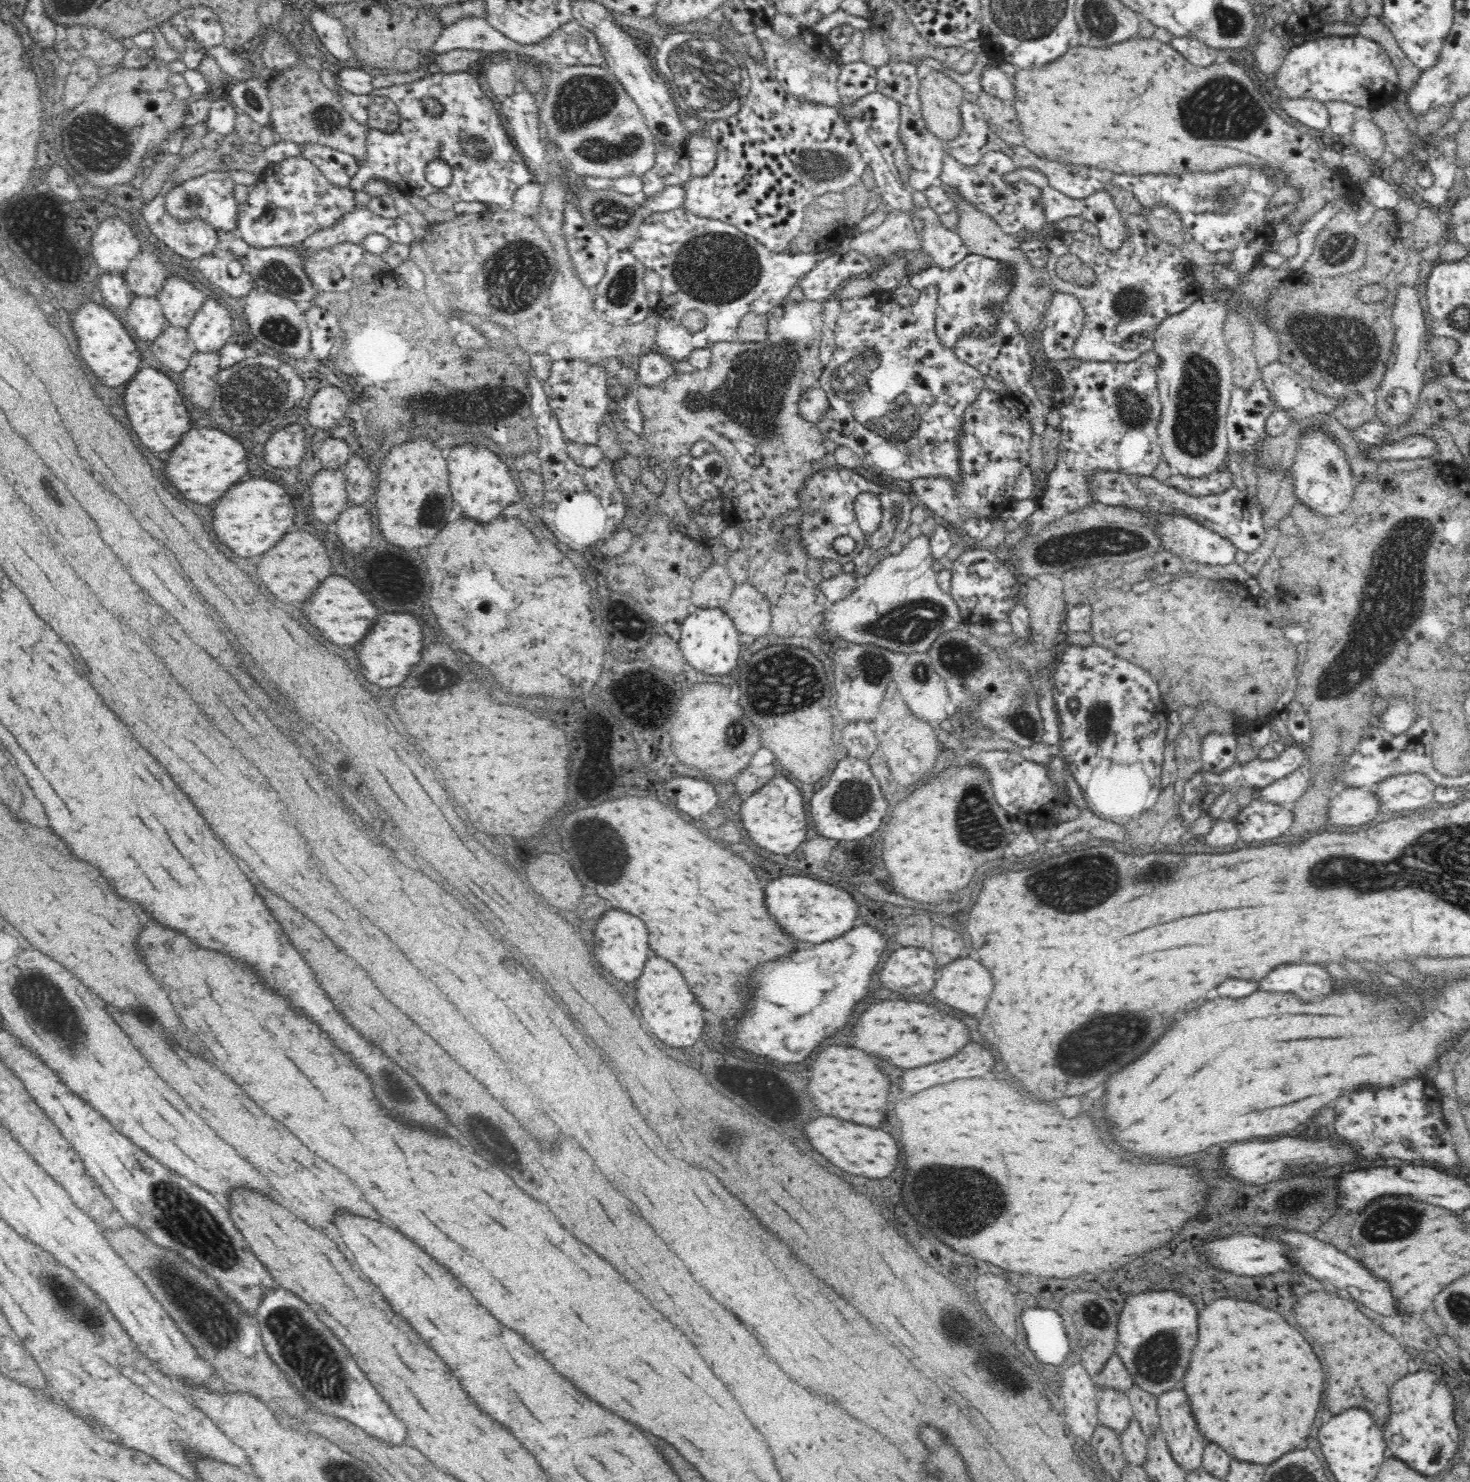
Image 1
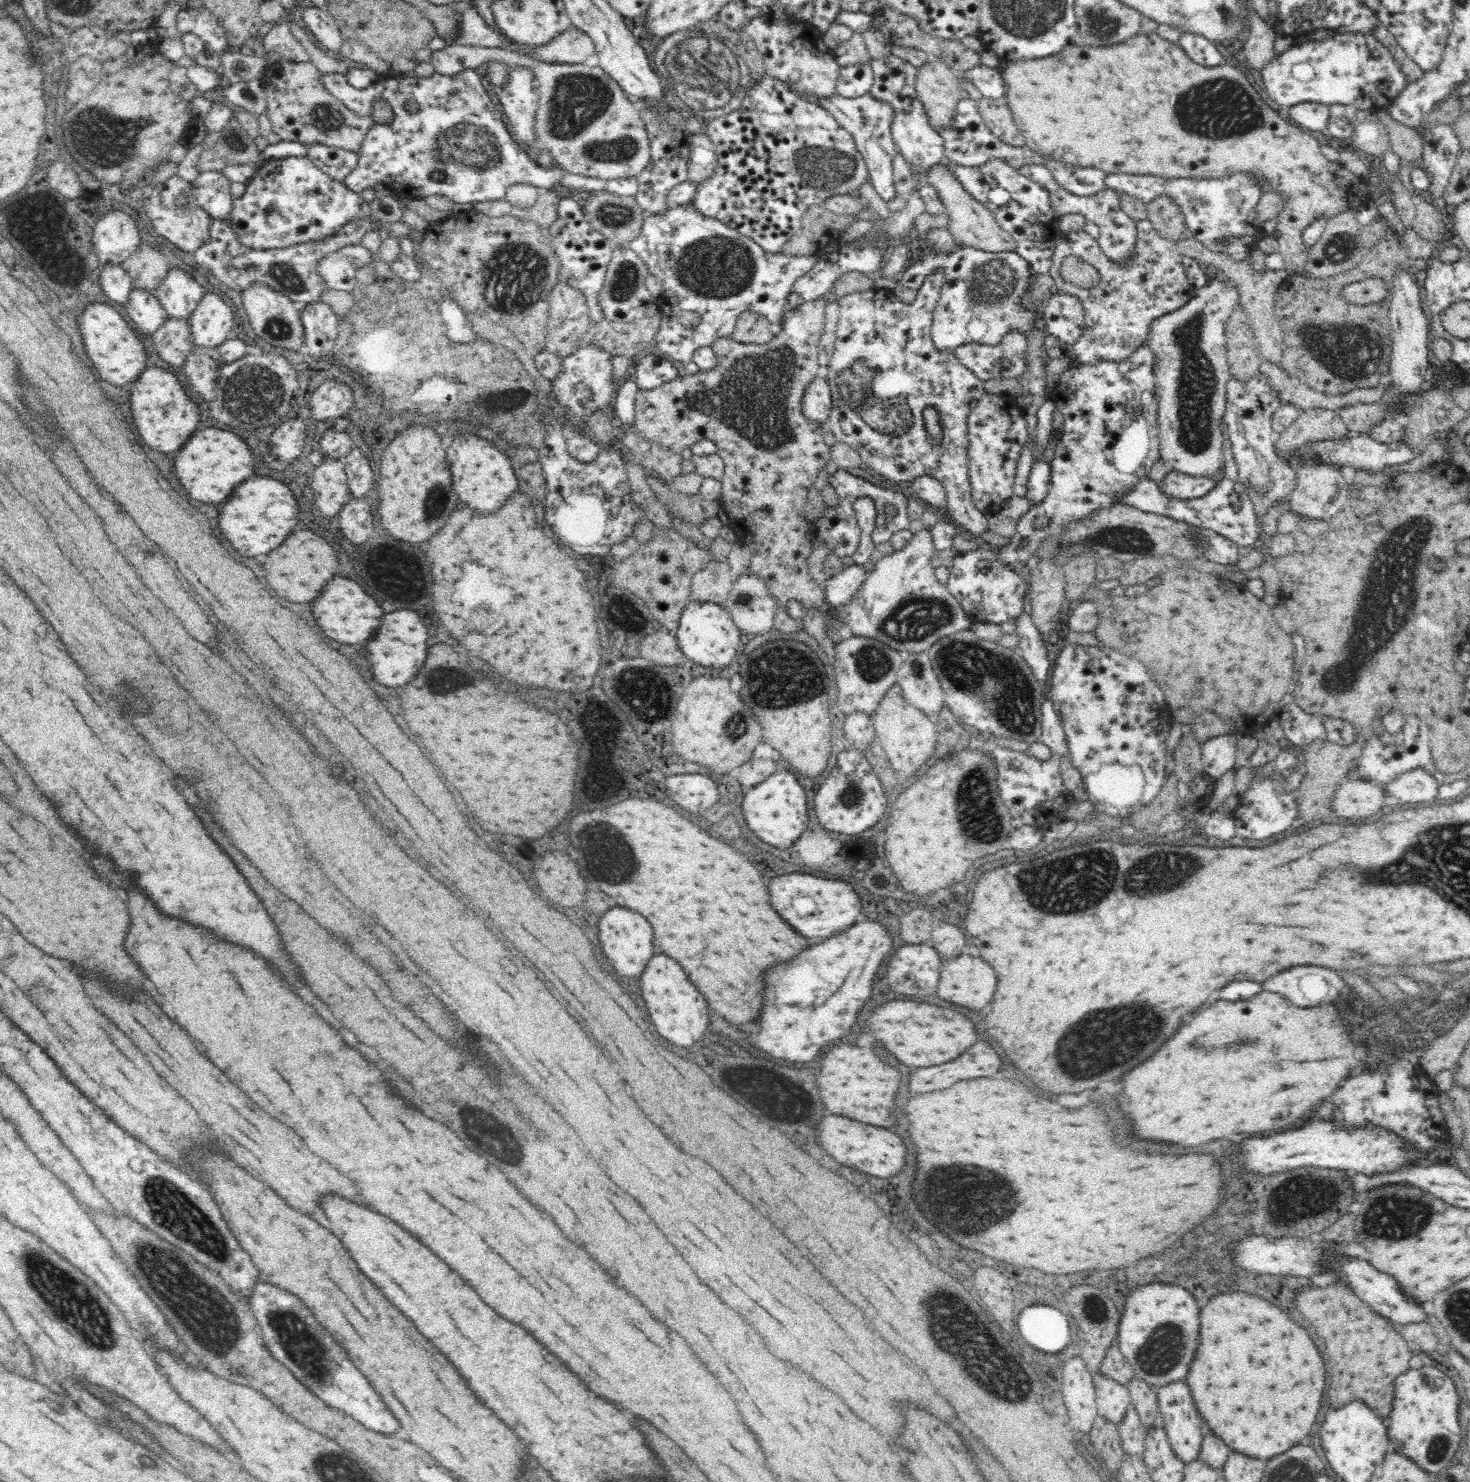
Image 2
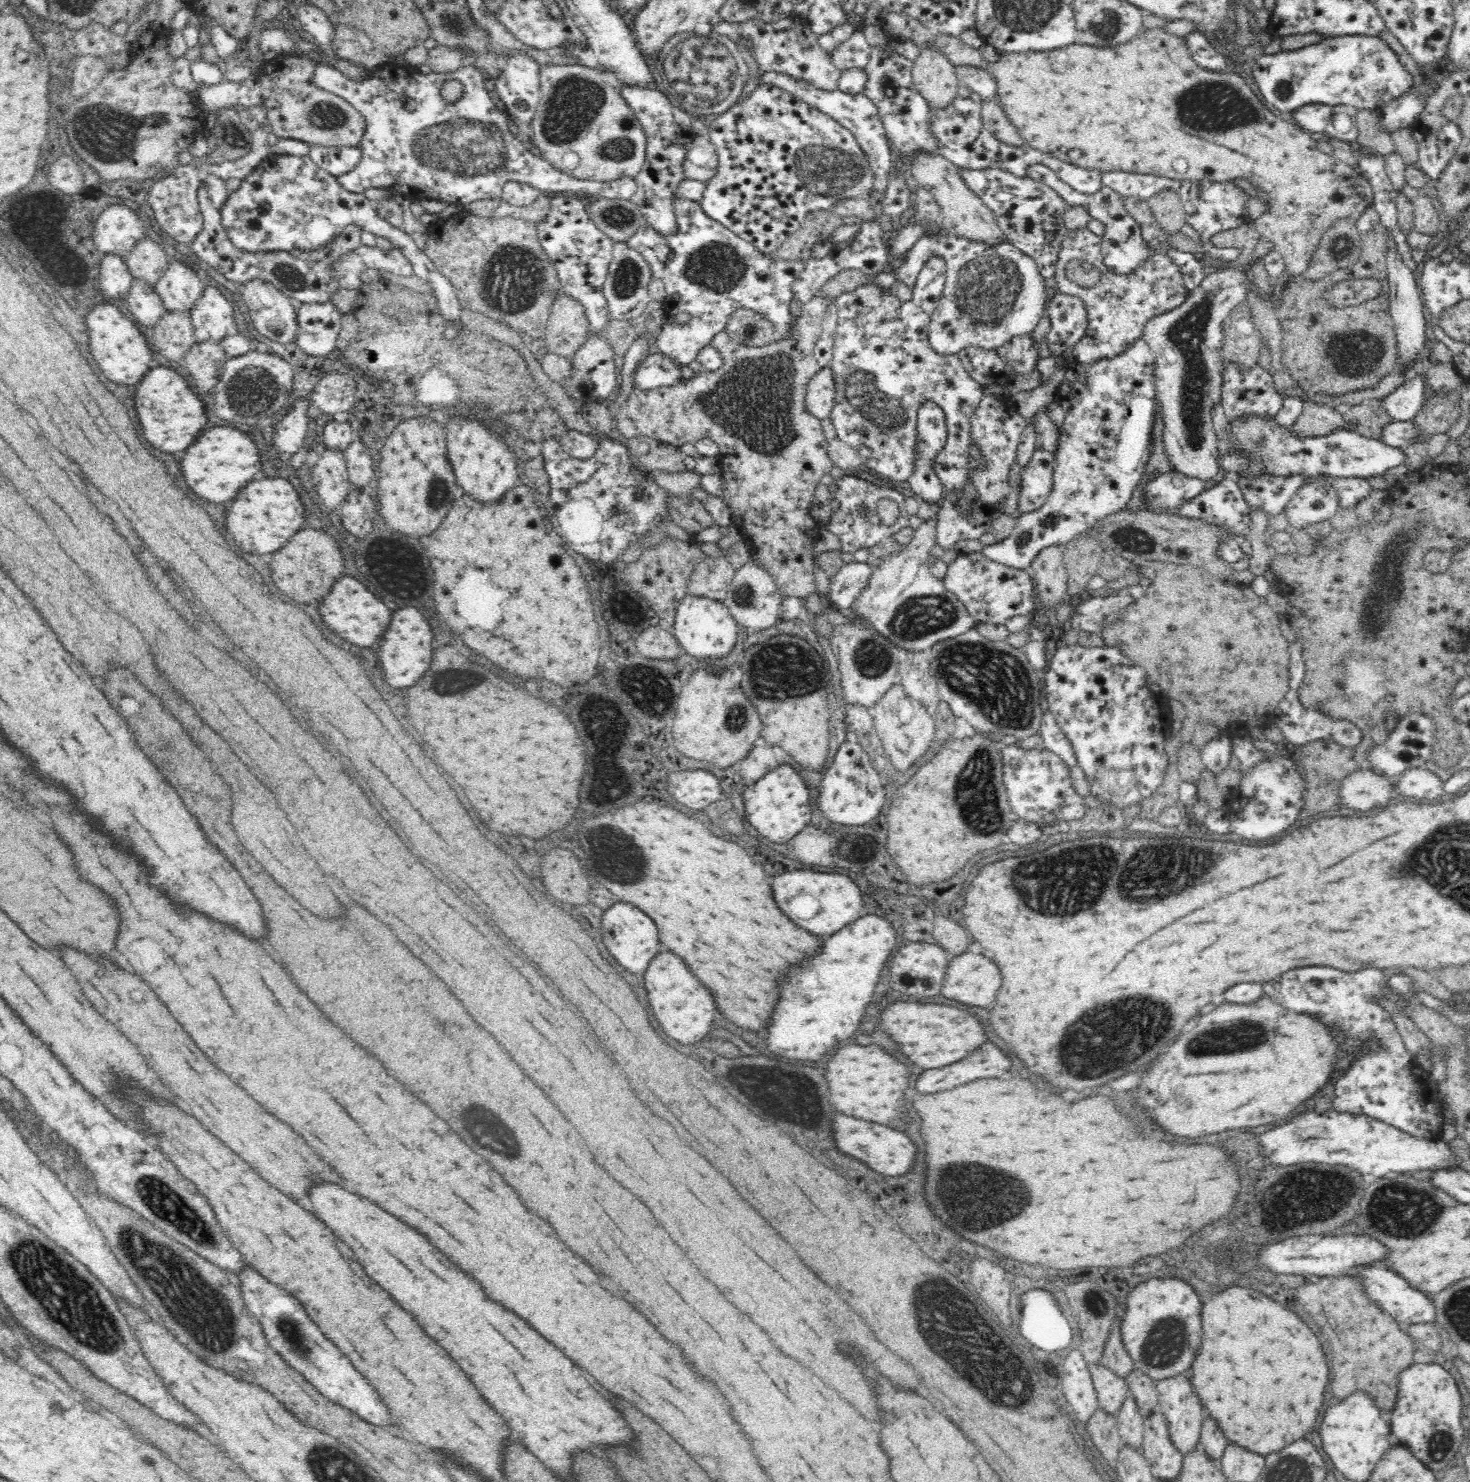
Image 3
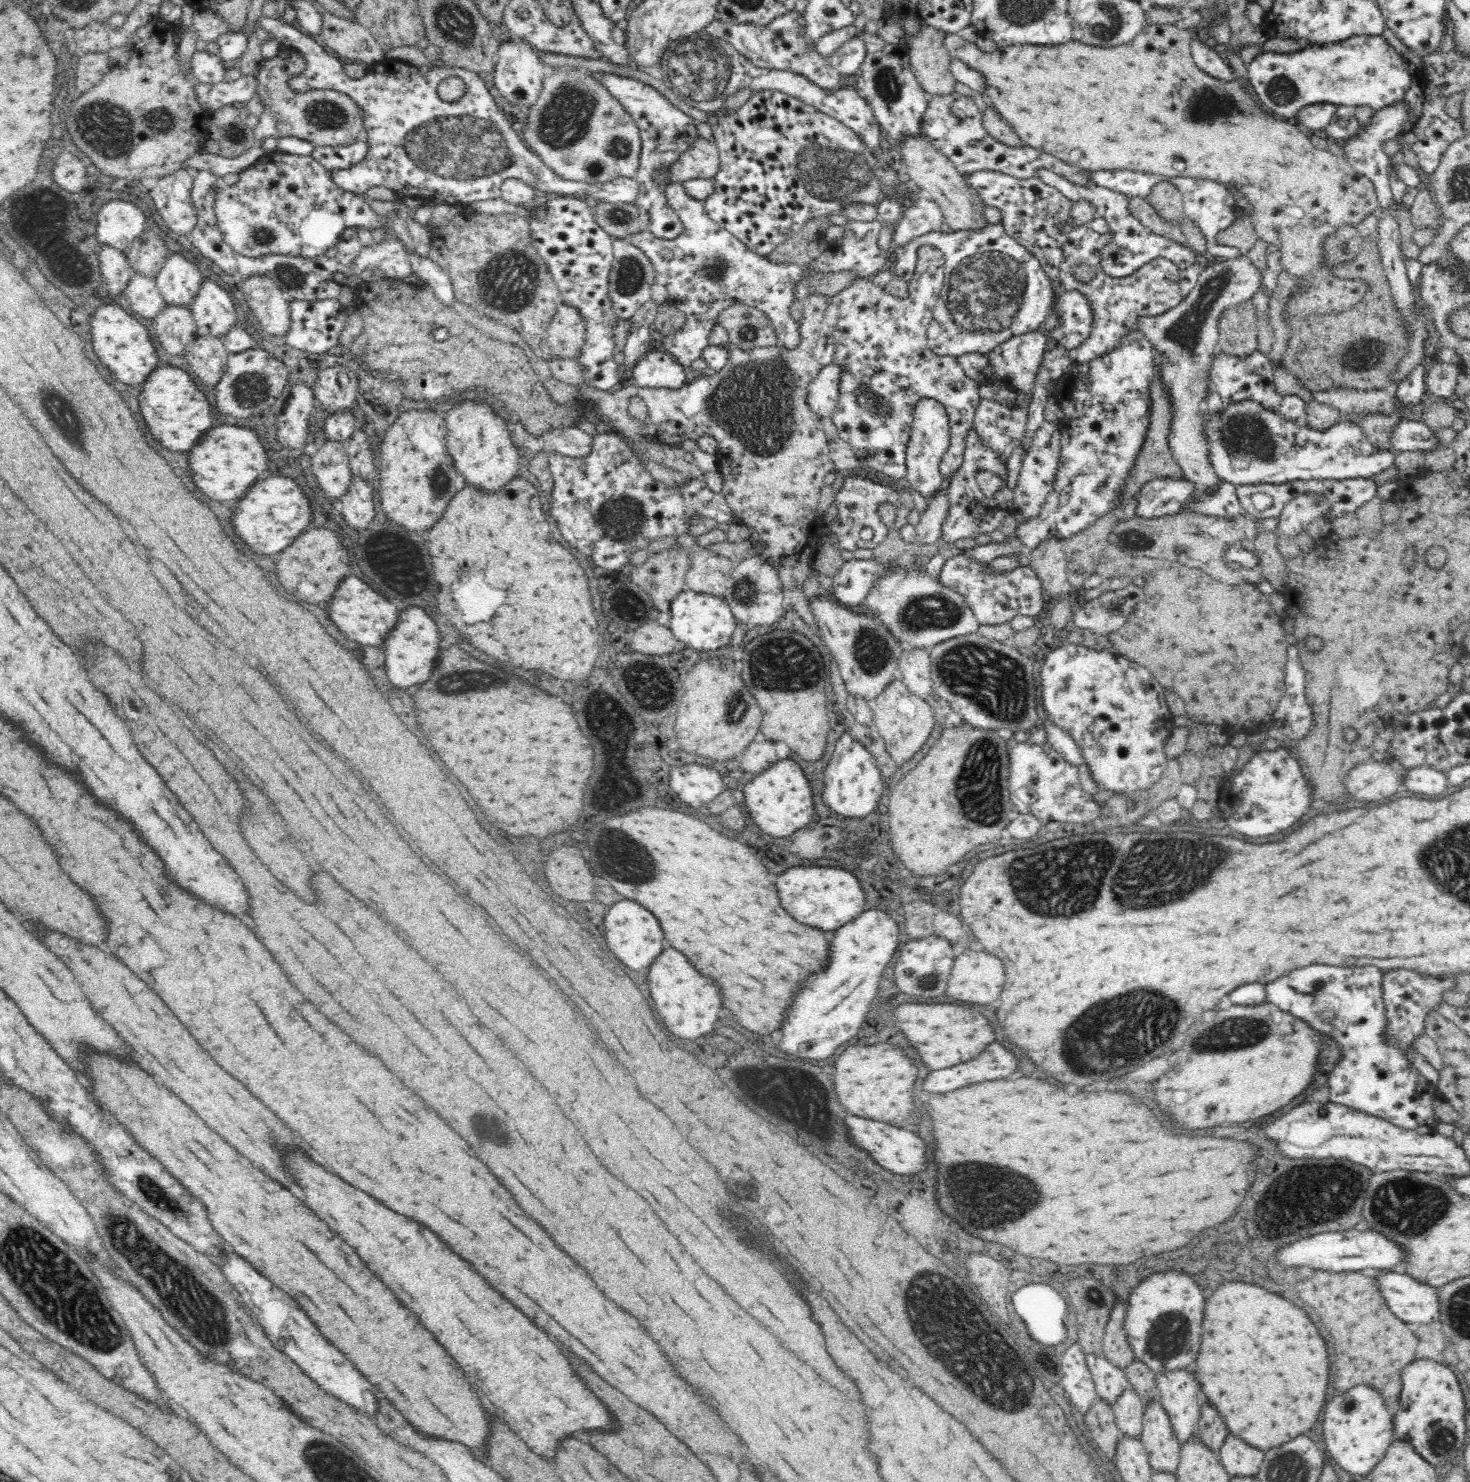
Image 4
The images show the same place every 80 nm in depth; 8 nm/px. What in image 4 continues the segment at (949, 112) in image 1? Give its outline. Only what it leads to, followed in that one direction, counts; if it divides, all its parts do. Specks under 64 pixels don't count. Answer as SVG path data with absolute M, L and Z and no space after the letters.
M926 25L906 42L912 72L922 90L930 97L951 95L957 83L950 70L950 54L942 43L944 35L944 32Z

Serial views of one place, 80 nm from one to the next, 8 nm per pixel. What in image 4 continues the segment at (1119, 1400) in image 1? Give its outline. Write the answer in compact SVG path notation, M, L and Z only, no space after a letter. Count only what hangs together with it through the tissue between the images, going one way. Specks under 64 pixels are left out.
M1099 1353L1088 1354L1085 1357L1096 1387L1098 1399L1113 1406L1120 1395L1126 1389L1130 1389L1124 1370L1114 1366Z

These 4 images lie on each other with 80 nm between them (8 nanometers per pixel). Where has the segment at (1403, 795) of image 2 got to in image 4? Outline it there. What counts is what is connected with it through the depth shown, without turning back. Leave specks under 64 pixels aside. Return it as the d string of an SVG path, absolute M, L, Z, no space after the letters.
M1414 767L1406 770L1402 784L1416 794L1440 794L1447 789L1447 774L1432 767Z

